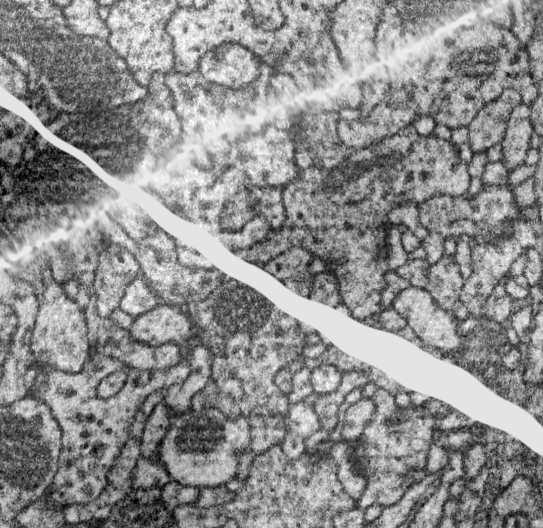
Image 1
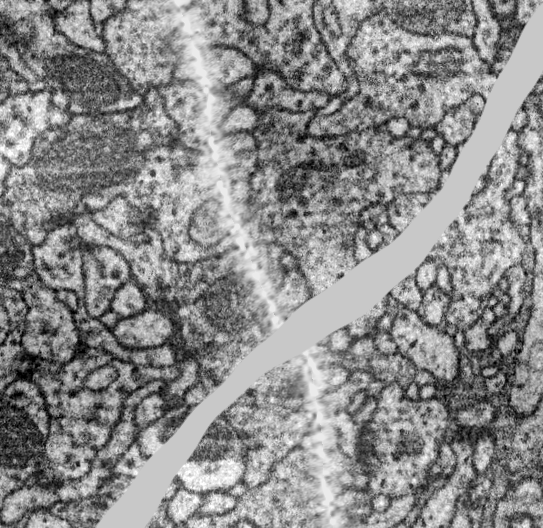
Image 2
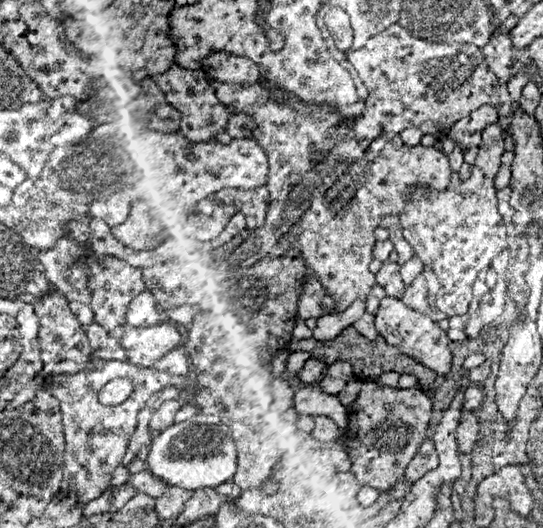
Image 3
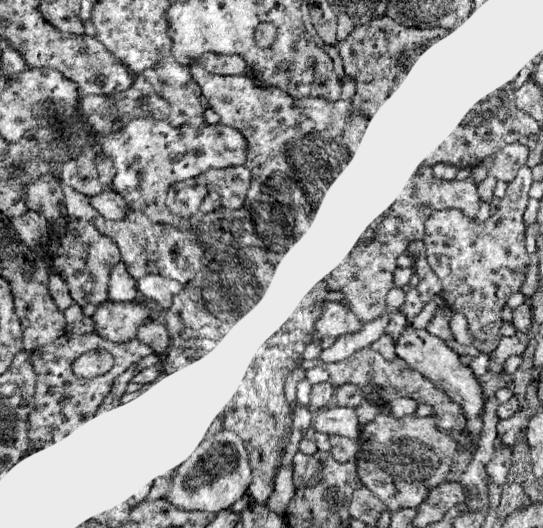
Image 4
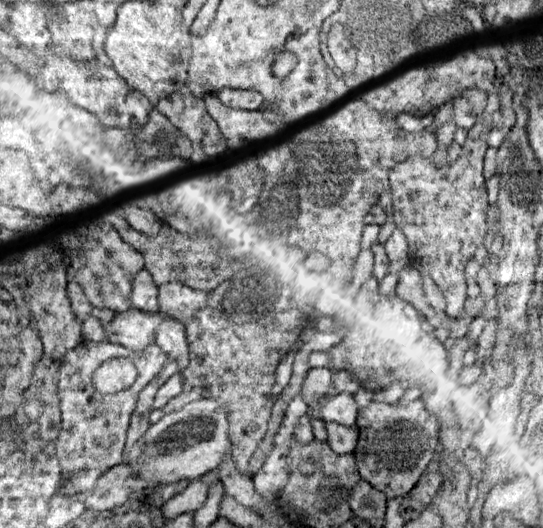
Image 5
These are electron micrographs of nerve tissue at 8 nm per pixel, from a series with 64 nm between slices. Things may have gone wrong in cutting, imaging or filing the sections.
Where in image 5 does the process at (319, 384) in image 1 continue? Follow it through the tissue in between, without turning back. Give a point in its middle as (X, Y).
(316, 384)

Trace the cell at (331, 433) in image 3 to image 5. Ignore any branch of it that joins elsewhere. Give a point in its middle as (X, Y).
(343, 440)

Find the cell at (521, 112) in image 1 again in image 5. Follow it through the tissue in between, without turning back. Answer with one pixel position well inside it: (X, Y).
(444, 214)

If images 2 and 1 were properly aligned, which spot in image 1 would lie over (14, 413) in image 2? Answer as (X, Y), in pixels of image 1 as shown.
(24, 431)

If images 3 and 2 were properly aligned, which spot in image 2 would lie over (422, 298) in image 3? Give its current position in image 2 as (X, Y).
(437, 311)

